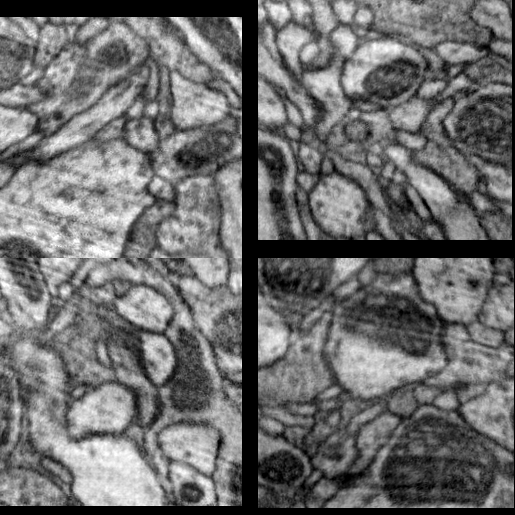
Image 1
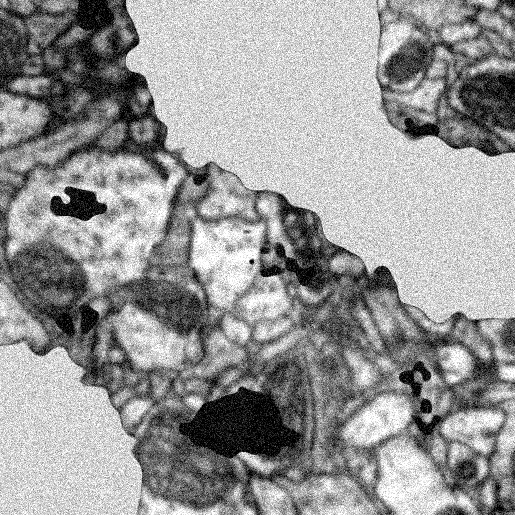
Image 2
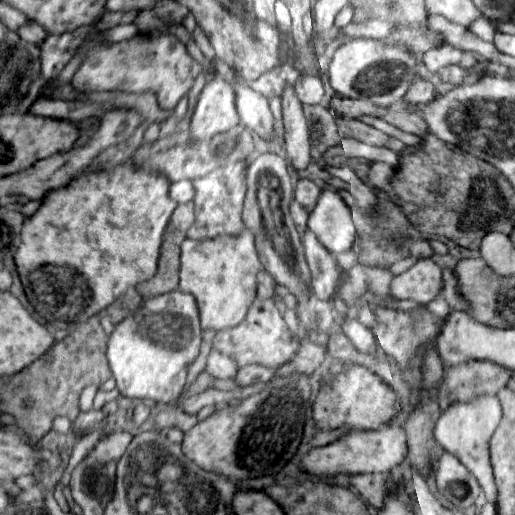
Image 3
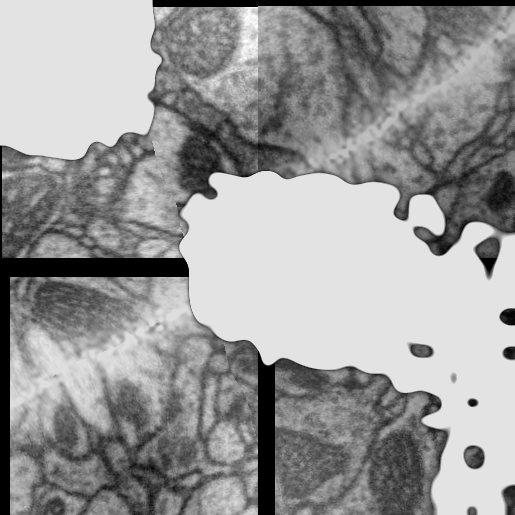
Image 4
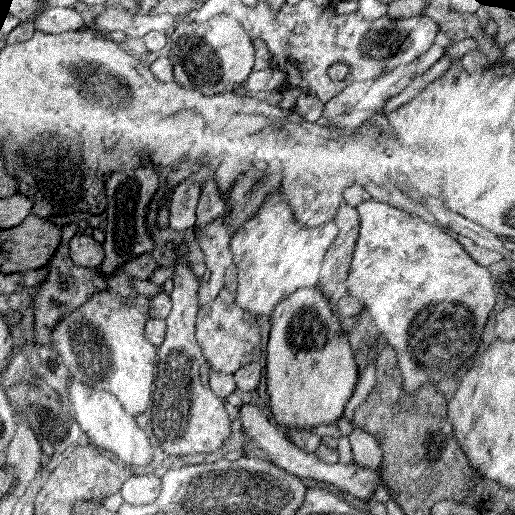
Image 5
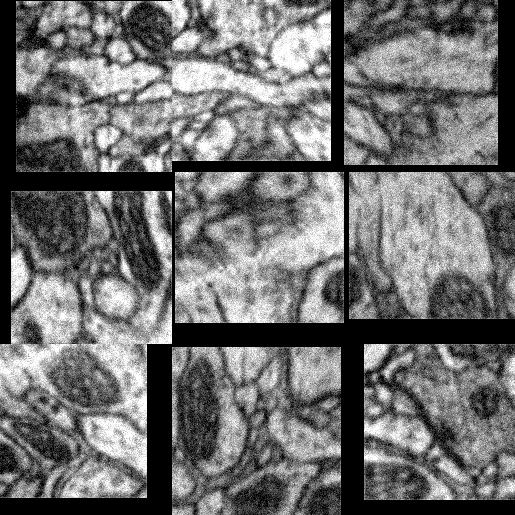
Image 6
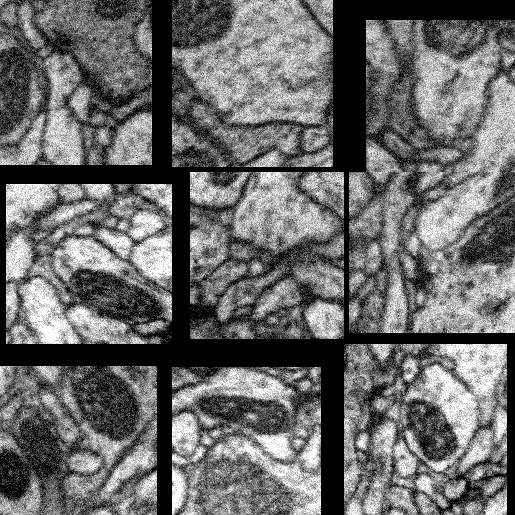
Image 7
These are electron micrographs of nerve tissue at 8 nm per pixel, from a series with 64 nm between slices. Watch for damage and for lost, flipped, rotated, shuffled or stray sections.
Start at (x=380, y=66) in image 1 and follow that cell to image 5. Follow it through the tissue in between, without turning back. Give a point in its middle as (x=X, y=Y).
(x=216, y=58)

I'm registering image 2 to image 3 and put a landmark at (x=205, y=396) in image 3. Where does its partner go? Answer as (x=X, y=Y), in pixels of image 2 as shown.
(x=223, y=367)

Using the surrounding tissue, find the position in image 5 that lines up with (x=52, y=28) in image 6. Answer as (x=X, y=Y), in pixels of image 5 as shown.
(x=102, y=29)

